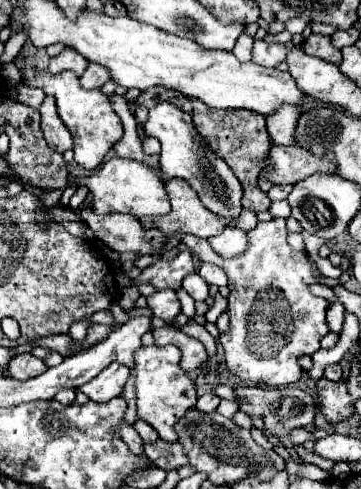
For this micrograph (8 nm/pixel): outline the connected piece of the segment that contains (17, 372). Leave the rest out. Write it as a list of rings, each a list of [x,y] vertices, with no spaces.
[[[18,354],[10,360],[8,372],[16,380],[30,380],[30,378],[46,372],[46,366],[40,358],[34,358],[32,354]]]

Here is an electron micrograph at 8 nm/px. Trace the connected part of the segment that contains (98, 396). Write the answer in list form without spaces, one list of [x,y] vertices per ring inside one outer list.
[[[118,362],[106,366],[94,380],[82,386],[82,392],[94,402],[108,402],[122,394],[122,388],[130,376],[130,370]]]

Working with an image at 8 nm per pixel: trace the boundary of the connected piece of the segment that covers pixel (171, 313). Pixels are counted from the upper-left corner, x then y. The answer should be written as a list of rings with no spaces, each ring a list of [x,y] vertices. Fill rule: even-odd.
[[[160,290],[148,296],[148,308],[152,308],[154,316],[162,318],[164,322],[172,322],[180,312],[180,300],[174,290]]]

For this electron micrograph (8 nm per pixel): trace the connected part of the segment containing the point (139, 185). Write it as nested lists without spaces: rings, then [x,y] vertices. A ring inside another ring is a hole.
[[[114,156],[104,162],[92,176],[84,178],[82,184],[94,194],[94,212],[98,214],[132,214],[136,218],[142,216],[164,216],[170,212],[170,202],[164,192],[164,182],[144,164],[128,158]]]

